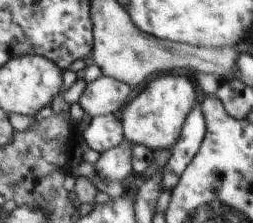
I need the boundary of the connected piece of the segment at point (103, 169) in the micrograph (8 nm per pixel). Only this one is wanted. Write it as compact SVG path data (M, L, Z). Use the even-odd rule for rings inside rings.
M127 140L118 146L100 153L100 158L94 164L98 176L107 182L121 182L131 175L132 169L132 144Z

